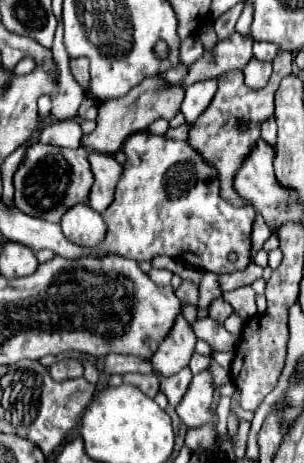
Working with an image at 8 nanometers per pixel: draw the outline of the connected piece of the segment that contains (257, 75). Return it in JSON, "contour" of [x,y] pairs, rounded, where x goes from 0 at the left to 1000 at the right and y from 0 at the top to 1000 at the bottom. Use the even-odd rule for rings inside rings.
{"contour":[[[829,125],[803,147],[803,177],[822,190],[868,190],[882,181],[888,160],[895,160],[888,134],[855,134],[855,130]]]}

